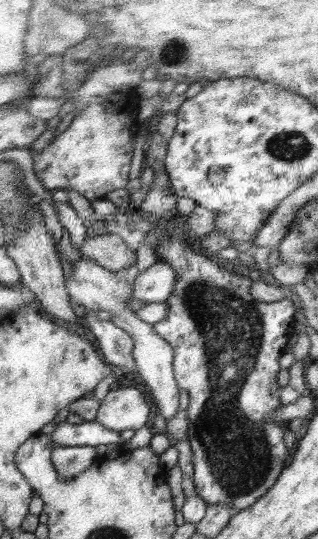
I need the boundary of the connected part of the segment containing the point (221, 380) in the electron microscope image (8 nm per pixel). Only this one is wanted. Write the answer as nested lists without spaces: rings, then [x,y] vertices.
[[[162,230],[162,235],[158,236],[158,243],[156,243],[155,254],[158,260],[164,261],[174,267],[176,271],[175,289],[172,291],[170,298],[166,301],[168,305],[168,314],[164,320],[152,324],[154,330],[173,348],[173,364],[176,375],[176,382],[179,390],[186,390],[189,396],[189,403],[187,407],[187,426],[186,439],[190,443],[192,449],[192,465],[194,486],[196,487],[196,494],[205,498],[206,504],[230,504],[235,513],[248,509],[252,504],[260,501],[262,496],[274,487],[277,480],[281,477],[282,472],[285,471],[284,464],[286,464],[286,456],[288,456],[288,448],[284,446],[284,427],[287,424],[283,422],[275,423],[270,420],[269,415],[272,415],[280,408],[280,385],[278,385],[278,372],[280,372],[280,356],[284,354],[284,348],[289,346],[290,339],[295,335],[294,317],[297,312],[296,306],[289,298],[284,298],[278,302],[266,302],[257,300],[252,295],[252,284],[254,281],[242,275],[230,274],[224,268],[218,266],[218,262],[212,262],[196,252],[190,250],[190,246],[186,244],[186,240],[182,238],[182,232],[176,230]]]

